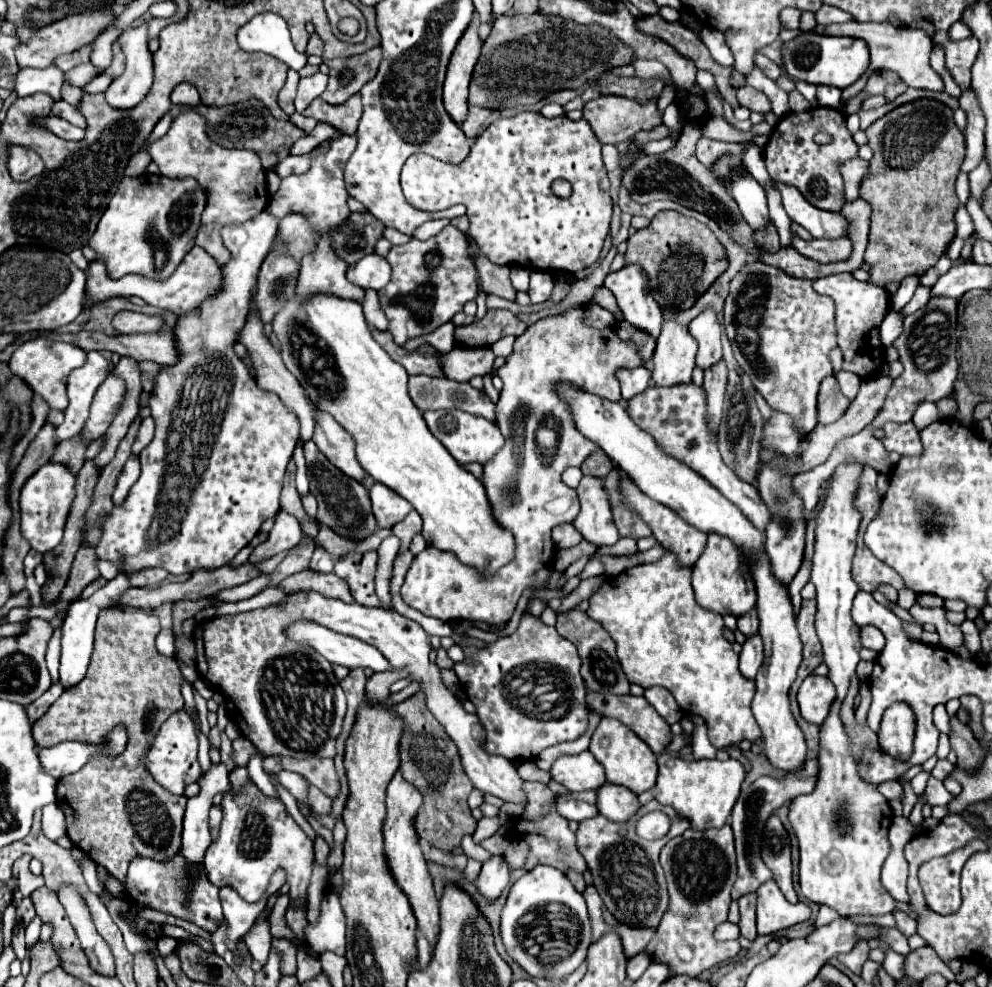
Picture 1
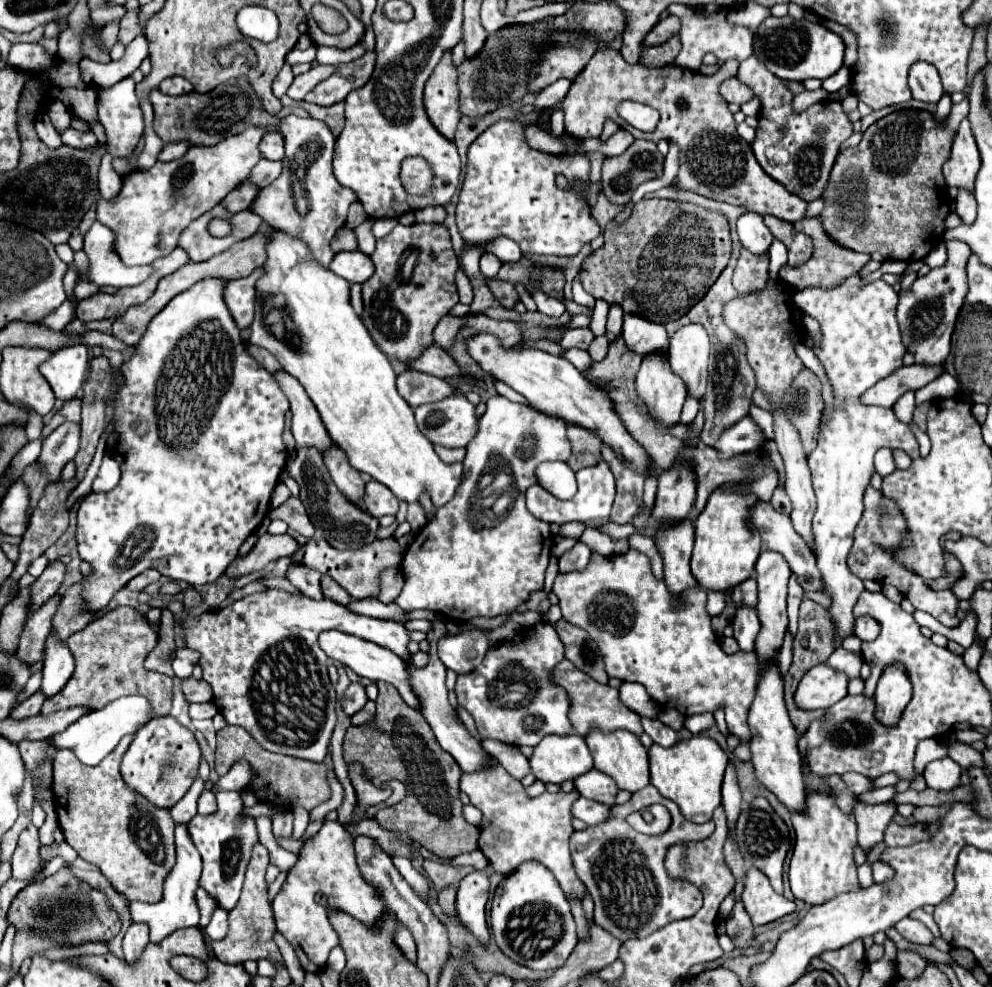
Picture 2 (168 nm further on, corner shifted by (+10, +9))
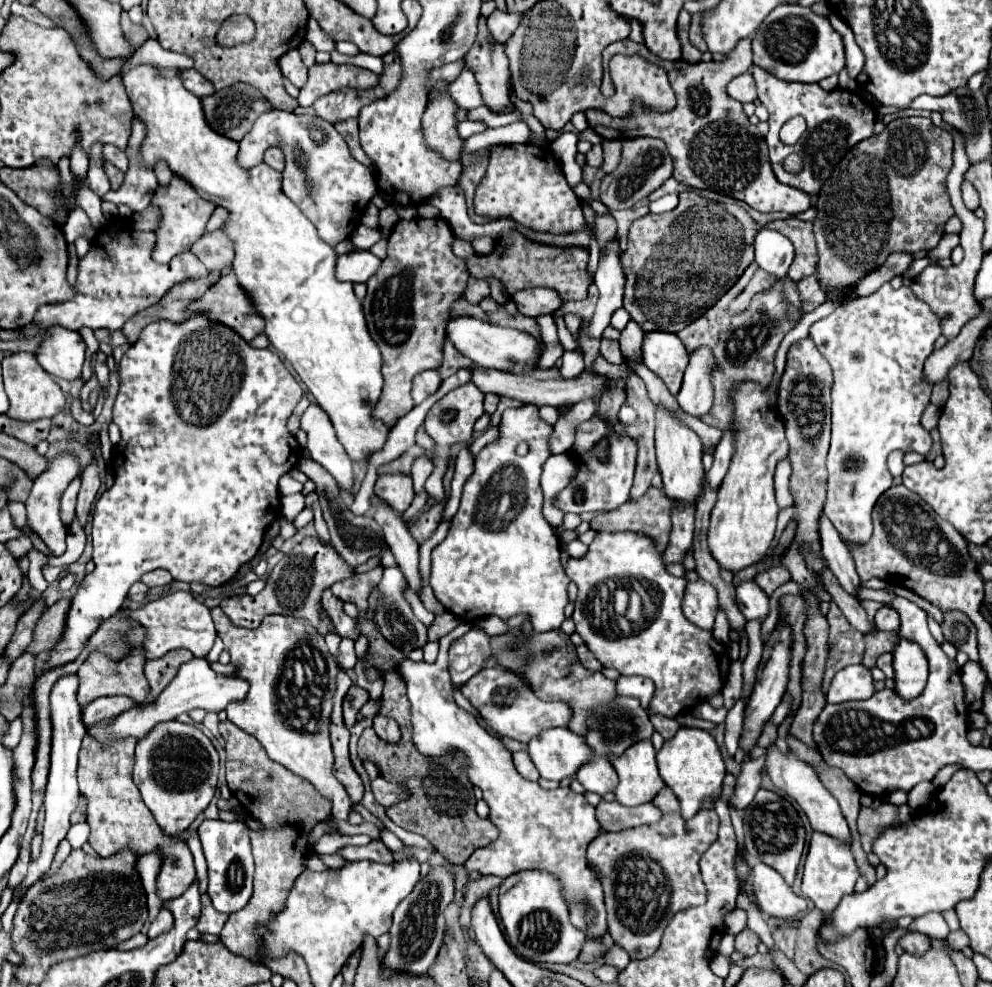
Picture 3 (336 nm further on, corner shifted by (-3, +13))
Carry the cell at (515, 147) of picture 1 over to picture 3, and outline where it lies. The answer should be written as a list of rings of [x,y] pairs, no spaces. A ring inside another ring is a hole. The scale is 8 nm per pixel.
[[[499,143],[489,151],[487,173],[475,189],[475,213],[487,219],[511,217],[527,229],[541,233],[577,233],[589,229],[581,203],[567,185],[553,153],[531,143]]]

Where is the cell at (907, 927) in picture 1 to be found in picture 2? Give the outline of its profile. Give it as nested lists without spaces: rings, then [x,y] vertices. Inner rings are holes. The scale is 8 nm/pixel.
[[[902,919],[894,925],[894,929],[908,939],[910,943],[918,943],[918,945],[934,945],[934,935],[930,933],[930,929],[914,919]]]

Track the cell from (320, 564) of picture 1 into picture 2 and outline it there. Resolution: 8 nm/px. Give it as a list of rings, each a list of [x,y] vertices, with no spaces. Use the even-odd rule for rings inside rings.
[[[292,563],[290,569],[288,569],[288,581],[298,587],[304,595],[308,597],[314,597],[316,601],[318,599],[324,599],[322,595],[322,589],[320,589],[320,573],[316,573],[314,569],[306,567],[306,565],[296,565]]]

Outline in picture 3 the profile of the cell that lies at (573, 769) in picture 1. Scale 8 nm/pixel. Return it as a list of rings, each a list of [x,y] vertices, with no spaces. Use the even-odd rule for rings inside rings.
[[[557,727],[533,737],[529,741],[529,755],[541,777],[563,781],[565,777],[575,777],[579,767],[593,759],[595,751],[587,745],[585,737],[567,727]]]

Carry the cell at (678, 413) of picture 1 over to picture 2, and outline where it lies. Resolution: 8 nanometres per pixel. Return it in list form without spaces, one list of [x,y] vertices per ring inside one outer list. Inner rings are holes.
[[[758,501],[758,503],[750,509],[750,521],[752,521],[752,525],[758,529],[758,533],[762,535],[764,547],[766,547],[768,551],[780,553],[780,555],[788,561],[790,571],[796,575],[800,587],[802,587],[804,591],[820,591],[820,571],[816,569],[816,557],[814,557],[814,553],[808,549],[808,545],[804,543],[804,539],[794,531],[794,527],[792,527],[792,523],[790,523],[790,517],[778,513],[776,509],[772,509],[770,503]]]

